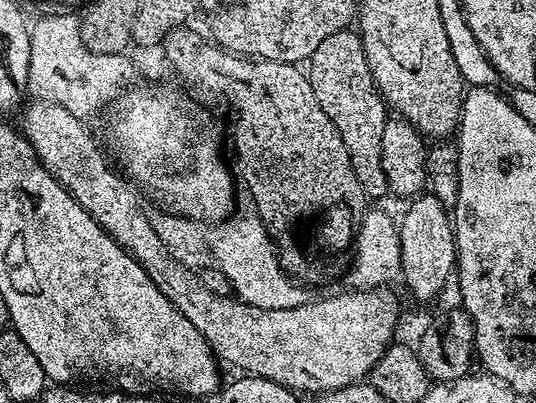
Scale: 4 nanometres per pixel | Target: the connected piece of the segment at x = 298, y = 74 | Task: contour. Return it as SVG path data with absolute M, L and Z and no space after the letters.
M180 26L168 32L161 44L161 54L187 82L186 90L200 104L219 102L225 110L231 111L227 119L231 122L235 155L239 158L240 169L247 174L247 187L255 198L255 207L263 222L262 230L266 238L273 241L284 271L303 285L325 282L334 273L339 255L352 250L357 235L355 210L369 199L361 189L361 181L357 181L357 173L353 173L353 161L349 161L349 149L345 149L345 141L341 141L337 125L333 125L325 109L321 109L302 66L233 55L218 45L199 47L203 43L202 37L190 35L185 30Z

